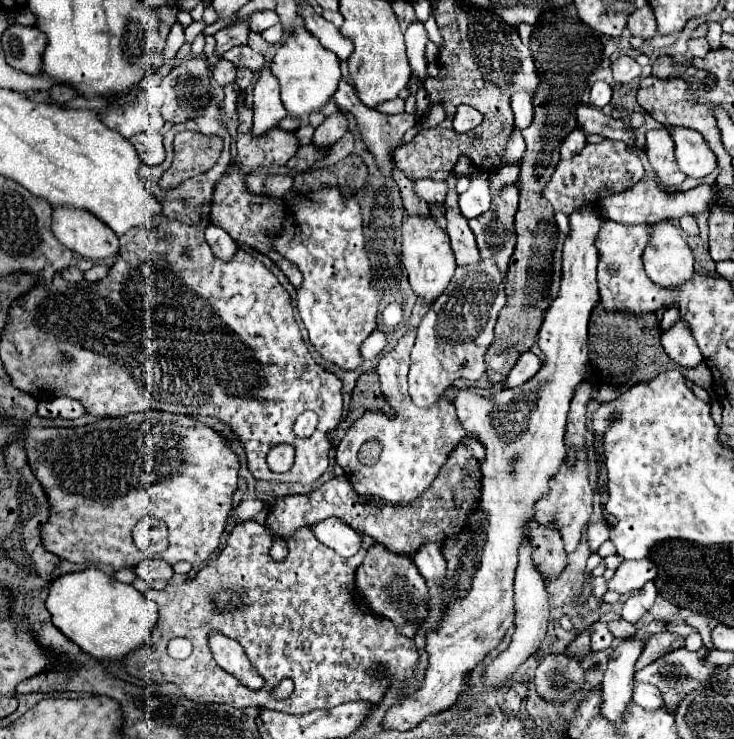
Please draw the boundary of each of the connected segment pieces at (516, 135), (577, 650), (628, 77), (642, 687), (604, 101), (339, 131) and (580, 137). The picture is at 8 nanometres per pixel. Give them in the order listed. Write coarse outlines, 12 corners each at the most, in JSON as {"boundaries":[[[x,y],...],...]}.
{"boundaries":[[[513,130],[505,144],[505,162],[519,162],[525,142]],[[591,628],[573,642],[569,650],[585,656],[591,650]],[[631,56],[611,64],[613,78],[629,84],[641,76],[641,66]],[[633,684],[633,702],[657,710],[663,706],[661,692],[651,684]],[[595,82],[591,88],[591,106],[603,108],[613,98],[607,82]],[[343,112],[327,116],[315,130],[317,146],[333,146],[347,130]],[[577,128],[561,144],[561,158],[573,158],[585,146]]]}

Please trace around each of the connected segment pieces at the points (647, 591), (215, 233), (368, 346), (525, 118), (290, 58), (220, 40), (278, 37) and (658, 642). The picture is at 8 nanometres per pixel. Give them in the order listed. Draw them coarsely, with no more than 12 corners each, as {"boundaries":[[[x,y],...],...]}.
{"boundaries":[[[655,584],[625,600],[621,616],[635,622],[653,606]],[[209,224],[205,240],[217,258],[231,260],[235,240],[219,226]],[[375,332],[363,342],[363,358],[373,360],[387,346],[385,332]],[[515,92],[511,110],[515,128],[527,128],[533,118],[531,94]],[[297,24],[271,70],[295,118],[321,112],[339,58]],[[237,20],[215,34],[217,56],[247,44],[249,20]],[[281,24],[265,30],[261,36],[269,44],[281,44],[285,32]],[[659,632],[647,640],[635,670],[681,648],[677,634]]]}

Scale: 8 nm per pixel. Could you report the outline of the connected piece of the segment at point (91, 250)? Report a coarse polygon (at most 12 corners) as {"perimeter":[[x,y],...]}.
{"perimeter":[[53,206],[55,238],[89,260],[119,252],[87,210]]}

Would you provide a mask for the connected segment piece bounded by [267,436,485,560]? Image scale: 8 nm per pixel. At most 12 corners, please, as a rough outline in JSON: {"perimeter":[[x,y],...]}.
{"perimeter":[[467,436],[405,506],[361,498],[345,476],[277,498],[273,558],[329,516],[411,556],[441,546],[479,504],[481,442]]}

